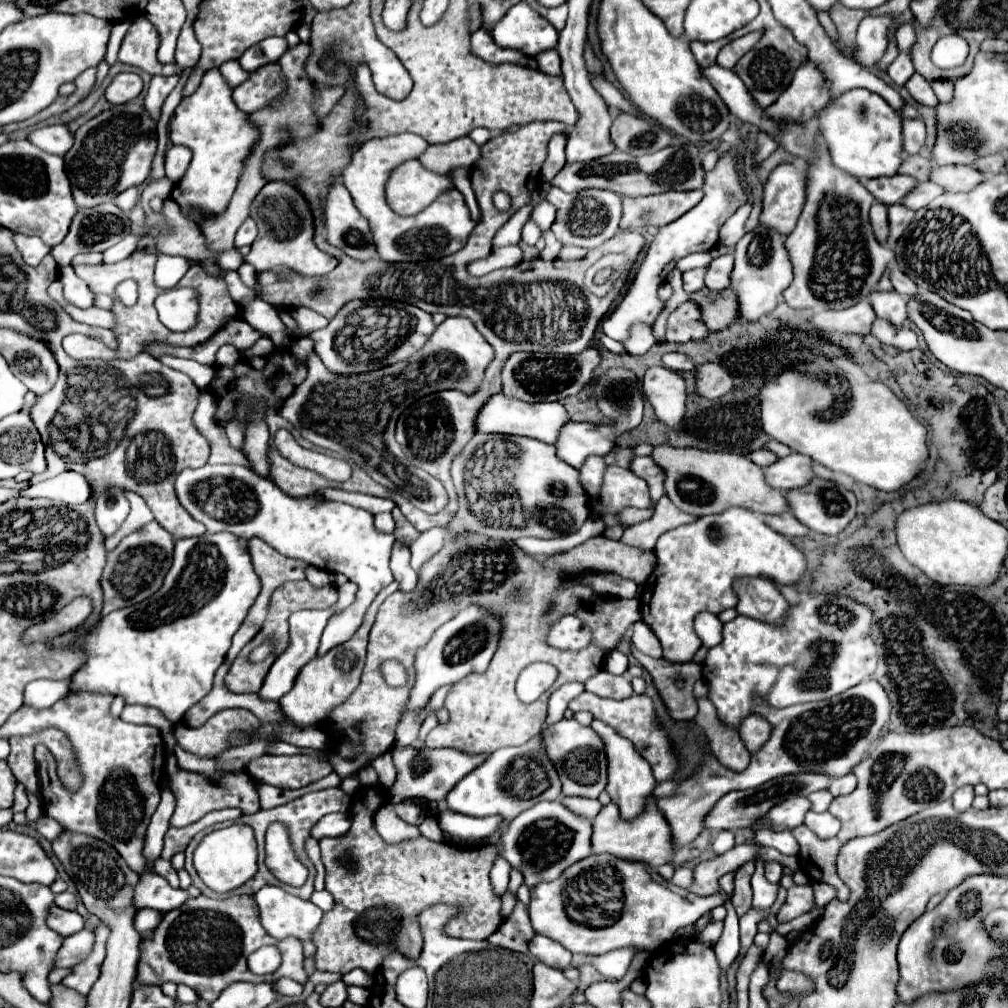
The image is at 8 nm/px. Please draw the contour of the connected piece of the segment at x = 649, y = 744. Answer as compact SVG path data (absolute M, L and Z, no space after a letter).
M582 692L580 696L576 696L576 698L570 702L568 708L570 708L572 712L586 710L586 712L590 712L596 720L602 720L602 722L606 722L608 726L612 726L620 736L626 736L626 738L634 744L636 752L650 762L652 772L654 772L654 778L656 778L658 782L670 780L672 774L676 772L678 760L676 760L676 756L674 756L674 752L672 752L672 748L670 748L670 744L668 744L668 738L664 736L664 732L660 730L660 726L658 726L656 720L654 720L654 706L652 706L652 700L650 700L648 696L644 696L644 694L642 694L642 696L632 694L632 696L626 698L626 700L610 700L610 698L600 698L600 696L596 696L596 694L592 694L592 692Z

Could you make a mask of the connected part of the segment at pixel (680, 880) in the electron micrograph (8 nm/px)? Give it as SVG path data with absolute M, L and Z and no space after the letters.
M686 866L676 868L672 882L679 887L688 888L693 882L693 871L690 868L686 868Z

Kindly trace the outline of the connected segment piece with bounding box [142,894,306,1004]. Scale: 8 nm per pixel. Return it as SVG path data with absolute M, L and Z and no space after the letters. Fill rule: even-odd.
M200 894L198 898L188 898L180 908L170 910L162 916L160 924L154 928L152 936L142 938L142 984L164 984L168 980L188 984L198 992L208 1004L214 1002L220 992L232 982L274 982L278 978L290 978L304 984L304 954L302 942L294 936L284 940L272 938L264 932L254 896L230 896L224 900L212 900ZM174 930L174 948L172 948ZM262 946L276 946L282 954L282 964L276 972L256 976L250 972L246 960L252 952Z

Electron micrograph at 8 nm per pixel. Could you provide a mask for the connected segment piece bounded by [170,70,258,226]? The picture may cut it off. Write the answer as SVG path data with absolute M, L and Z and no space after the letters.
M218 70L208 72L198 90L192 96L184 98L174 110L172 142L190 146L194 158L186 174L174 184L170 198L180 206L184 218L198 226L228 208L242 170L242 160L248 156L252 144L258 140L256 128L250 126L246 118L248 116L236 108L232 89L224 82Z

